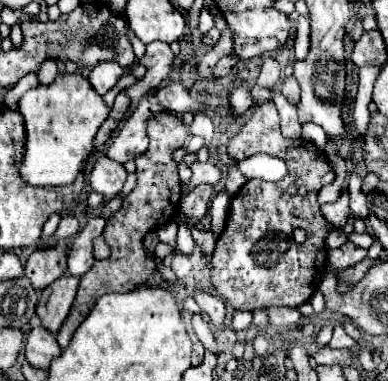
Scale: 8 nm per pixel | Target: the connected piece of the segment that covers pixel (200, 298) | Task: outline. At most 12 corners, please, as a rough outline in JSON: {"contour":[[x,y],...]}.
{"contour":[[195,292],[199,308],[219,328],[225,326],[225,302],[209,292]]}

